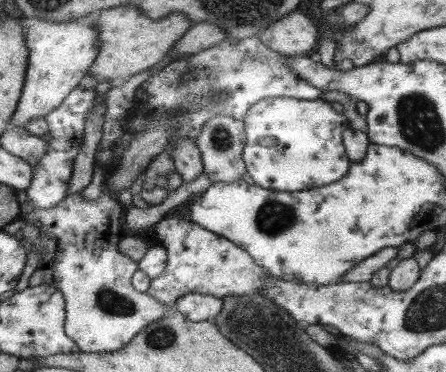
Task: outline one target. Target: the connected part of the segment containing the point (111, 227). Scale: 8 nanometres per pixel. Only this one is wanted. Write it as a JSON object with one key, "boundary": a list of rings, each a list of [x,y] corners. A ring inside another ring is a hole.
{"boundary":[[[105,188],[97,200],[87,201],[81,197],[81,191],[67,195],[53,208],[29,209],[25,190],[17,191],[21,207],[18,219],[23,220],[23,228],[19,237],[30,251],[39,251],[42,254],[40,267],[48,285],[58,288],[64,296],[66,315],[64,332],[69,336],[81,352],[115,352],[131,343],[140,331],[148,324],[166,316],[170,311],[159,299],[147,292],[139,292],[132,285],[132,276],[138,270],[138,264],[130,256],[119,252],[118,242],[131,234],[125,226],[124,214],[127,210],[121,206],[118,196],[113,196]],[[33,222],[41,222],[41,229]]]}

